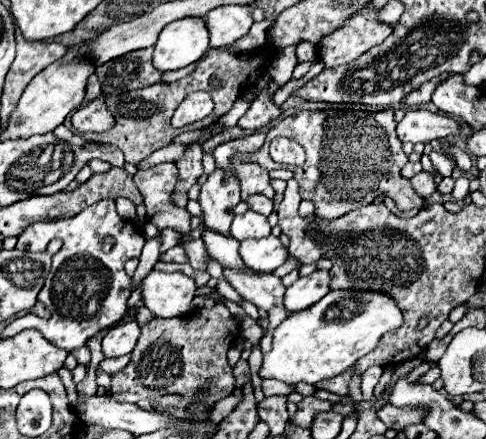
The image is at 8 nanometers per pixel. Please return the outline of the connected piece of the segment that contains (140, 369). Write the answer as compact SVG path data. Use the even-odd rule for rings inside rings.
M216 303L212 309L198 309L184 315L184 317L174 317L174 319L152 319L142 327L142 335L132 351L132 361L120 371L112 373L112 397L120 403L136 403L140 399L152 401L152 409L156 409L156 399L162 395L180 395L180 419L190 419L190 421L206 421L210 417L210 411L214 405L228 397L234 391L234 377L232 377L232 367L226 361L226 353L230 347L230 341L236 341L240 335L240 327L236 319L230 315L226 305ZM192 405L204 405L204 413L190 413Z

